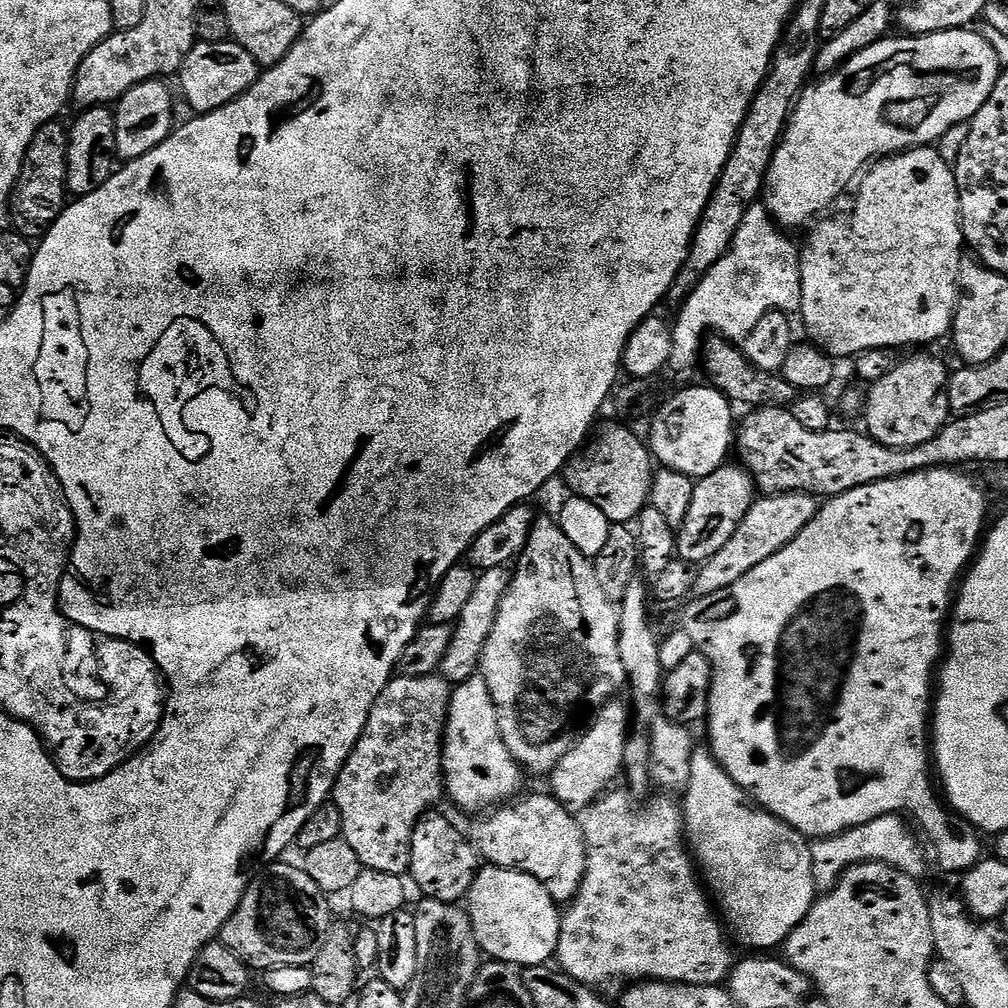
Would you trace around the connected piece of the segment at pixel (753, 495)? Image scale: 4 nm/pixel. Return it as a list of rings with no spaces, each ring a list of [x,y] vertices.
[[[725,466],[714,470],[714,474],[699,477],[692,490],[694,498],[690,504],[690,514],[686,516],[683,527],[678,530],[676,551],[679,559],[689,560],[700,566],[705,560],[714,558],[714,554],[718,554],[718,550],[722,550],[722,546],[730,542],[734,530],[738,530],[738,522],[742,522],[753,500],[757,499],[758,489],[747,468]]]

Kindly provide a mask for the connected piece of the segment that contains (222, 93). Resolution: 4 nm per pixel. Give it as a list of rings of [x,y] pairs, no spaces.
[[[229,38],[222,42],[196,43],[182,62],[178,79],[184,100],[196,114],[213,112],[237,100],[261,74],[261,65],[245,48]]]

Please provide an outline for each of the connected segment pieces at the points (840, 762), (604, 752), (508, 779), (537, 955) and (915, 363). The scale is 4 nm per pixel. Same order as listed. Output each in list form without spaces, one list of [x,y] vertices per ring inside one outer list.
[[[955,467],[927,468],[909,476],[858,486],[841,496],[825,499],[815,518],[805,526],[802,534],[798,534],[798,538],[794,538],[794,542],[778,550],[778,554],[766,558],[766,562],[754,566],[754,570],[738,578],[734,586],[712,596],[693,599],[693,604],[685,610],[682,620],[686,634],[694,638],[699,652],[712,664],[712,690],[706,717],[709,740],[707,743],[716,755],[716,761],[755,803],[795,828],[805,838],[837,836],[874,818],[907,813],[907,808],[916,816],[932,816],[937,811],[936,836],[940,839],[941,850],[948,852],[944,860],[948,863],[949,870],[957,874],[966,873],[980,863],[982,836],[979,831],[969,831],[963,823],[953,819],[949,809],[940,808],[939,802],[932,797],[934,776],[929,764],[930,701],[934,696],[934,673],[942,656],[940,635],[943,632],[945,635],[946,632],[954,589],[981,543],[982,533],[985,531],[984,515],[988,512],[988,500],[984,497],[983,490],[964,472],[967,471],[957,470]]]
[[[618,696],[611,698],[603,707],[597,709],[591,724],[578,738],[576,745],[551,770],[548,776],[551,795],[568,811],[578,814],[591,808],[602,793],[612,786],[611,782],[621,770],[625,769],[625,752],[631,729],[630,718],[632,719],[632,714],[627,701],[622,701]]]
[[[479,674],[469,675],[467,679],[460,689],[457,687],[453,691],[448,704],[448,723],[444,729],[444,786],[447,799],[452,799],[460,808],[491,809],[511,801],[519,793],[516,791],[520,788],[522,768],[500,733],[500,717],[496,714],[486,682]]]
[[[491,866],[480,870],[476,875],[476,880],[467,889],[466,911],[472,919],[472,929],[481,953],[493,961],[511,964],[520,970],[538,967],[549,959],[550,954],[555,953],[558,946],[561,909],[556,901],[550,898],[547,890],[533,876],[525,872],[512,872],[508,868]]]
[[[908,356],[904,358],[899,366],[880,381],[873,383],[866,392],[866,411],[862,420],[868,423],[867,435],[872,439],[882,442],[882,446],[891,448],[913,448],[922,446],[922,442],[930,442],[944,428],[943,419],[936,420],[942,412],[942,397],[948,386],[950,368],[947,368],[936,356]]]

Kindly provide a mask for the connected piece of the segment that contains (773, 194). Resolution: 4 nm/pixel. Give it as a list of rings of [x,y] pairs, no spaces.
[[[955,28],[925,36],[900,34],[897,40],[882,39],[845,60],[817,84],[815,81],[805,88],[770,162],[766,181],[768,211],[781,229],[811,225],[827,213],[824,211],[843,194],[844,187],[860,171],[865,171],[866,166],[910,148],[935,145],[946,130],[956,124],[968,124],[978,110],[982,110],[986,98],[990,98],[994,86],[1000,81],[1002,65],[995,46],[986,37],[972,31],[976,30]]]

